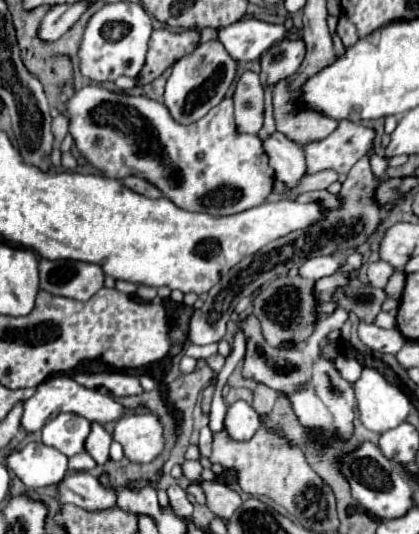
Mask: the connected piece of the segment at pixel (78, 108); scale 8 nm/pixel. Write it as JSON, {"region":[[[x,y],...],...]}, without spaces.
{"region":[[[86,86],[68,100],[70,134],[76,140],[80,154],[102,170],[108,178],[122,180],[126,176],[140,176],[152,182],[178,208],[190,212],[208,212],[214,216],[236,214],[266,202],[274,190],[274,170],[268,164],[262,142],[256,134],[238,134],[234,130],[232,98],[224,98],[202,120],[182,126],[174,122],[164,104],[144,96],[124,96],[108,92],[102,86]]]}

